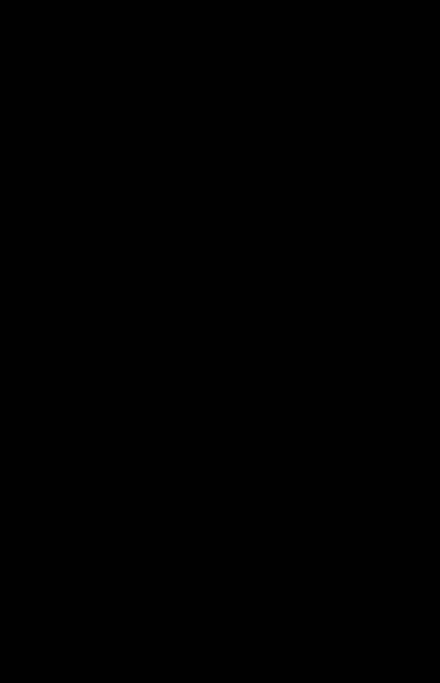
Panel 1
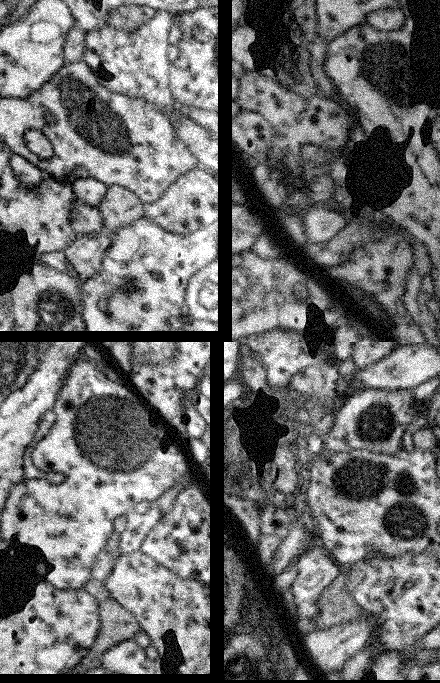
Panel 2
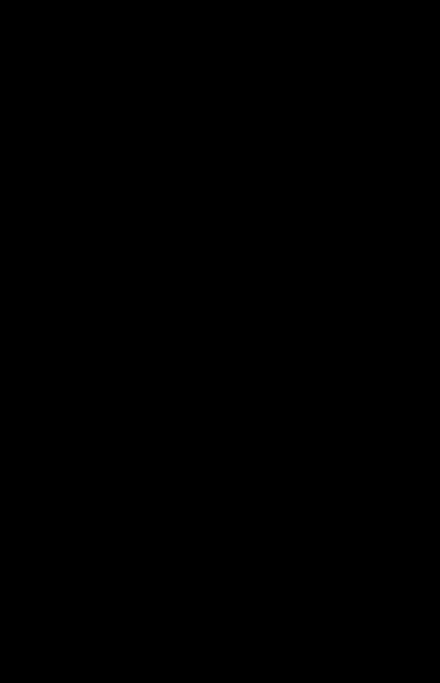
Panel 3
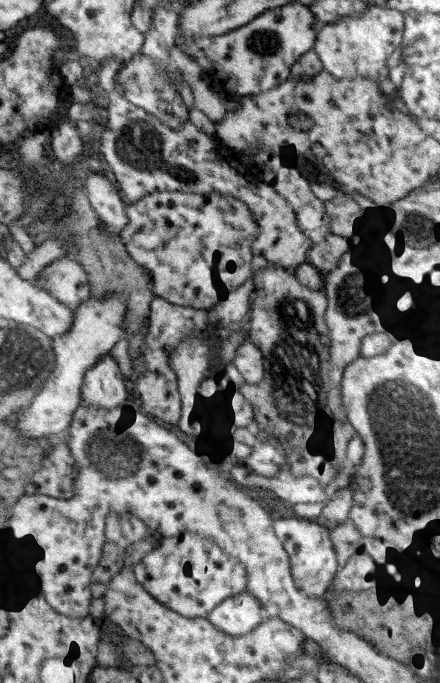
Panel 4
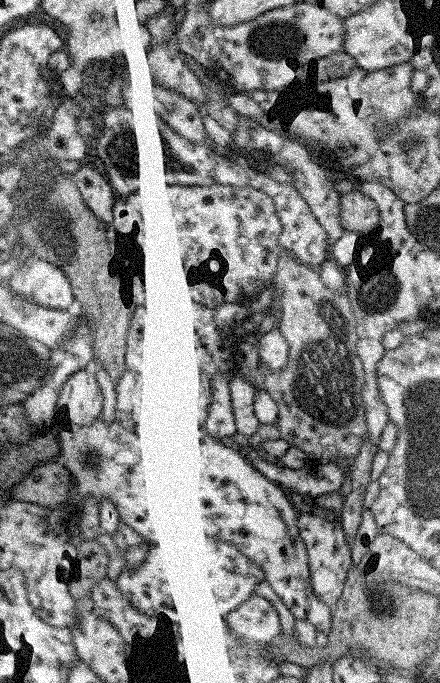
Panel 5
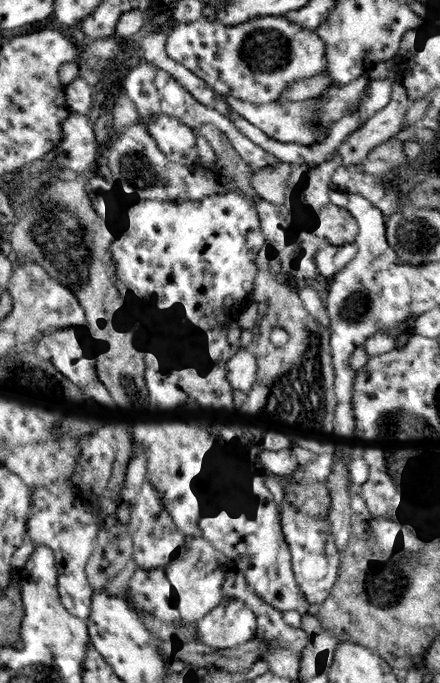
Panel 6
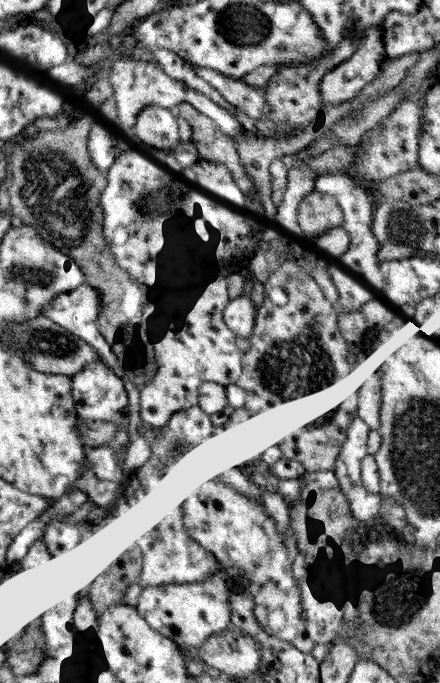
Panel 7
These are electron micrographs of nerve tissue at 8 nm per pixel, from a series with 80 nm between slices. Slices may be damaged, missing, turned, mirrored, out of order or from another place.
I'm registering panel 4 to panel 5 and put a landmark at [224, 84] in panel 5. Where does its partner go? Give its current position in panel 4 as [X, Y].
[217, 85]

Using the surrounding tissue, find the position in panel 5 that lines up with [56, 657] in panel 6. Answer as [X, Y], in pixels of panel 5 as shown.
[34, 670]

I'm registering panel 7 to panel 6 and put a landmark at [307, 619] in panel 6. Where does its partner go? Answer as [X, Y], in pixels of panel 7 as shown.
[319, 646]

